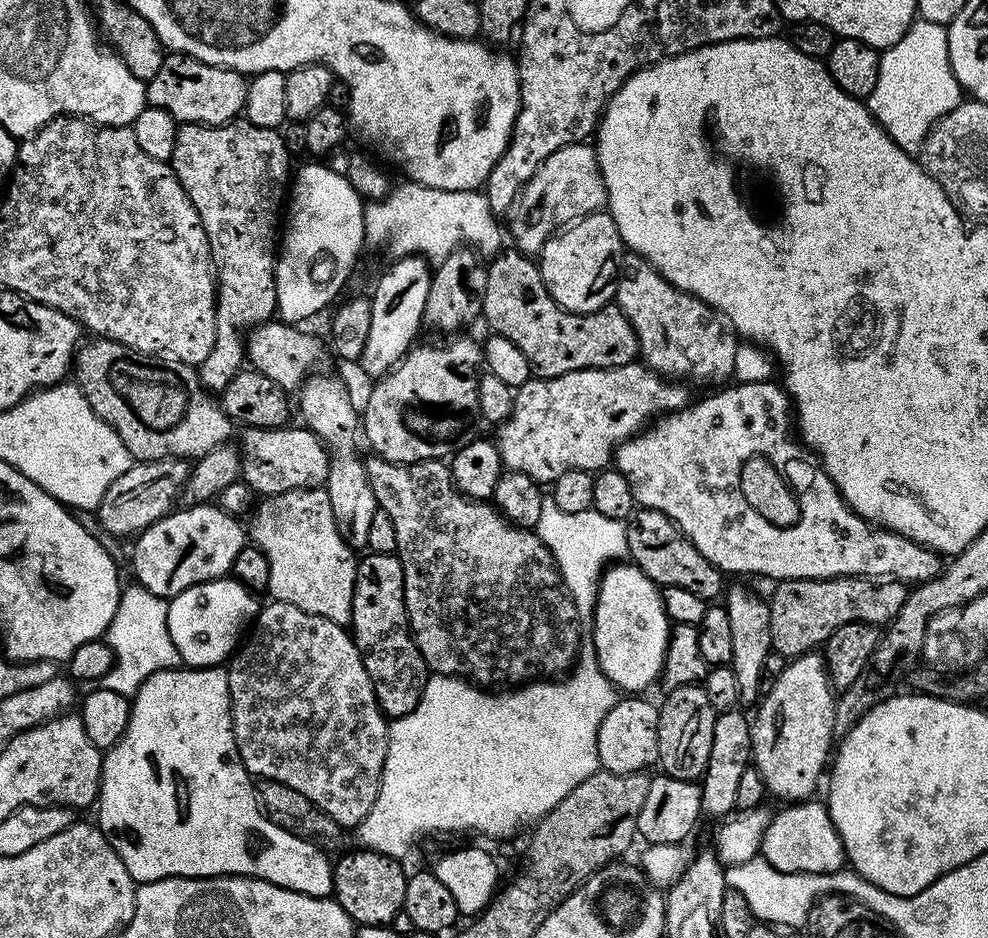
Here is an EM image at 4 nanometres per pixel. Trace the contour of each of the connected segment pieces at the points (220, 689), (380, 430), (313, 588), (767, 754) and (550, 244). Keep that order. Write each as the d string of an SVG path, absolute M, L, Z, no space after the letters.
M181 666L150 674L150 678L146 678L146 682L142 682L142 686L136 692L131 706L130 722L126 726L122 738L113 748L109 748L103 753L100 762L100 795L98 797L100 821L98 821L98 827L118 854L118 858L122 858L122 866L126 866L130 878L135 880L137 885L158 882L175 876L182 878L253 876L270 882L274 886L282 886L286 890L325 898L332 896L333 865L330 863L329 857L310 842L282 830L273 820L268 819L268 815L260 807L257 785L254 783L253 777L249 776L247 770L244 769L244 763L238 754L236 735L232 729L232 699L228 693L228 674L223 667L190 668Z
M457 335L455 338L449 339L452 340L449 344L440 344L437 348L432 344L424 344L421 348L419 346L409 348L403 360L388 375L379 377L373 383L376 385L373 386L372 393L368 396L368 401L362 404L362 436L363 439L364 436L368 439L368 444L372 447L371 451L375 455L386 458L386 462L394 462L395 464L413 464L414 462L426 462L427 460L444 460L445 458L451 457L452 453L457 448L461 448L466 442L465 437L469 435L467 432L475 426L476 420L479 421L481 419L480 403L476 397L476 389L478 387L478 373L482 368L484 349L479 339L477 341L471 340L470 337L464 335Z
M323 486L318 488L295 488L289 492L279 492L273 496L263 497L255 505L252 516L252 528L250 524L250 540L256 547L262 550L262 554L266 554L266 558L270 562L270 582L268 583L266 592L272 600L281 600L290 606L298 606L298 610L306 610L306 614L318 614L318 618L330 618L330 622L335 624L351 625L352 622L352 599L354 598L354 578L356 577L356 566L358 556L353 549L342 538L342 534L338 534L338 526L334 522L334 506L330 504L330 494Z
M815 651L789 659L786 670L771 684L772 689L763 693L755 709L756 720L754 716L751 721L752 764L762 774L765 789L784 800L780 802L803 802L815 793L812 791L820 775L821 780L825 775L834 748L837 697L823 655Z
M601 210L583 216L548 239L538 254L538 263L542 282L558 306L568 312L593 312L615 301L625 255L614 218L608 211Z

